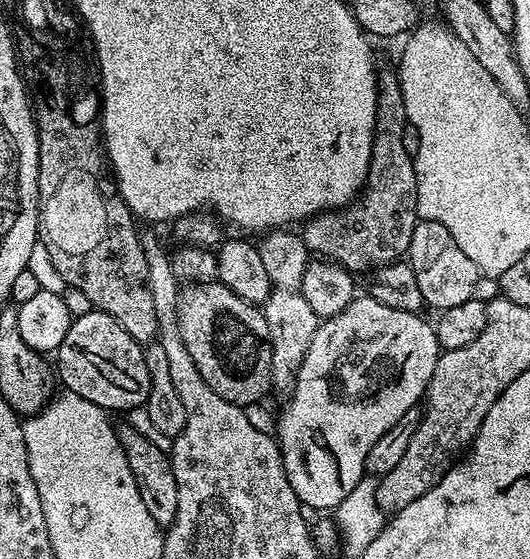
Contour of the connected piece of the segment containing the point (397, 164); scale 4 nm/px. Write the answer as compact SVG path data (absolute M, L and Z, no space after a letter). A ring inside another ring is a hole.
M383 73L379 87L377 103L377 119L375 120L375 143L371 152L371 163L367 172L367 184L361 196L350 205L338 211L324 211L310 218L302 226L301 236L307 244L308 254L318 255L323 259L336 261L341 267L348 269L353 275L366 274L379 269L382 265L392 265L406 254L413 236L413 229L421 220L417 211L417 171L412 153L405 151L403 132L408 125L407 112L401 87L396 74Z

